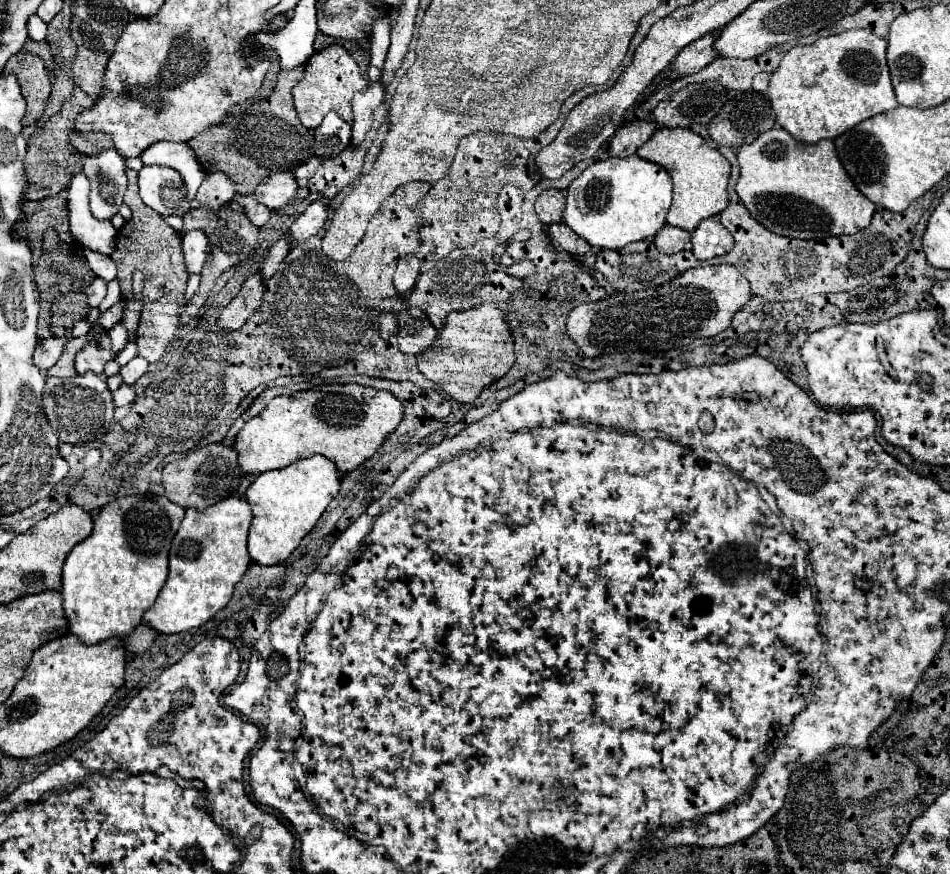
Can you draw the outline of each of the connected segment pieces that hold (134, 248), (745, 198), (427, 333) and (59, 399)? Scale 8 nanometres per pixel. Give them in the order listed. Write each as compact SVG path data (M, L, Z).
M126 169L128 175L128 189L124 193L124 203L130 207L132 217L124 223L124 227L118 231L116 249L110 255L118 267L118 279L122 287L122 297L136 299L132 291L132 273L140 269L144 273L144 289L142 299L148 299L148 303L142 303L142 315L144 311L156 313L156 327L168 327L172 329L174 319L178 319L178 313L186 305L186 283L188 283L188 271L184 263L182 253L182 237L178 231L174 231L160 215L158 211L152 211L148 205L140 199L140 211L138 211L138 185L132 185L130 169Z
M770 129L758 135L752 143L744 143L736 149L740 177L736 183L736 193L740 201L746 205L750 215L764 225L768 231L784 237L794 239L826 239L832 235L848 235L858 233L868 227L876 207L870 199L866 199L856 185L846 175L844 167L840 165L834 143L832 141L818 141L814 145L806 145L796 141L784 129Z
M402 309L398 313L398 347L404 353L418 355L420 351L426 351L430 343L436 341L436 329L432 327L426 313L418 309Z
M96 373L76 375L70 379L60 377L46 377L44 385L44 413L52 429L56 429L60 443L80 445L80 443L92 443L112 423L114 407L112 407L112 393L106 387L106 381L102 381Z

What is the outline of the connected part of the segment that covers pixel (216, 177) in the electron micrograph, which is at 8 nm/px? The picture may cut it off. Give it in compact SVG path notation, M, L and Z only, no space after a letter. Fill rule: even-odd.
M212 173L206 175L198 193L196 193L196 201L200 203L200 207L208 207L212 211L224 207L228 201L232 201L232 197L236 195L236 183L232 183L232 179L228 179L228 175L224 173Z

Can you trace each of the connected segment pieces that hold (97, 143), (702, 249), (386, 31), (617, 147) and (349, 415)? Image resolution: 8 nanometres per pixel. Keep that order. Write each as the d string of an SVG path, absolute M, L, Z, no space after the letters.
M72 133L70 135L72 139L72 145L80 151L80 153L86 153L86 155L96 155L100 151L108 151L108 149L114 149L114 143L108 135L92 135L92 133Z
M712 217L704 219L692 231L692 253L696 255L696 259L714 259L718 255L728 253L732 245L732 233Z
M382 17L374 23L374 31L372 31L372 65L382 69L386 53L388 53L388 45L390 45L390 25L388 25L388 17Z
M632 121L626 127L620 127L616 135L610 139L608 155L610 157L630 157L638 151L644 141L652 137L652 133L658 129L654 121Z
M328 383L308 391L274 397L268 407L252 417L236 435L234 449L238 451L242 473L248 475L282 469L312 455L324 455L334 461L338 471L348 473L370 459L400 421L402 403L392 393L356 383Z

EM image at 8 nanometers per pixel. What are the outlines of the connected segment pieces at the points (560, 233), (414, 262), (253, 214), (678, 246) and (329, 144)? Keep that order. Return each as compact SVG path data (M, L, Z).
M554 223L554 225L548 225L548 237L552 241L554 247L562 249L562 251L568 251L576 257L582 257L584 253L588 253L592 247L580 239L578 235L574 235L574 231L570 227L566 227L566 223Z
M416 257L400 259L396 275L394 275L394 287L396 287L396 293L402 299L410 297L410 291L412 291L414 283L416 283L418 275L420 275L420 261Z
M236 195L234 201L240 203L240 205L246 209L246 217L248 217L252 223L256 223L258 227L262 227L262 225L270 219L270 209L264 207L262 203L258 203L254 195Z
M664 225L654 237L654 245L660 253L678 253L686 249L688 243L690 243L690 233L672 225Z
M330 111L324 117L322 125L314 129L314 139L316 139L316 145L314 145L316 157L322 157L322 159L336 157L350 145L350 125L334 111Z

